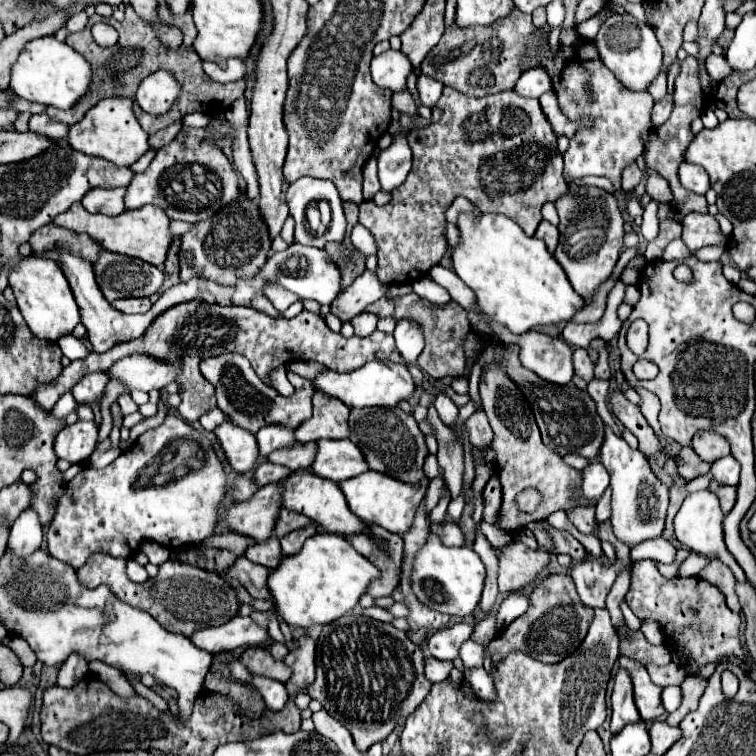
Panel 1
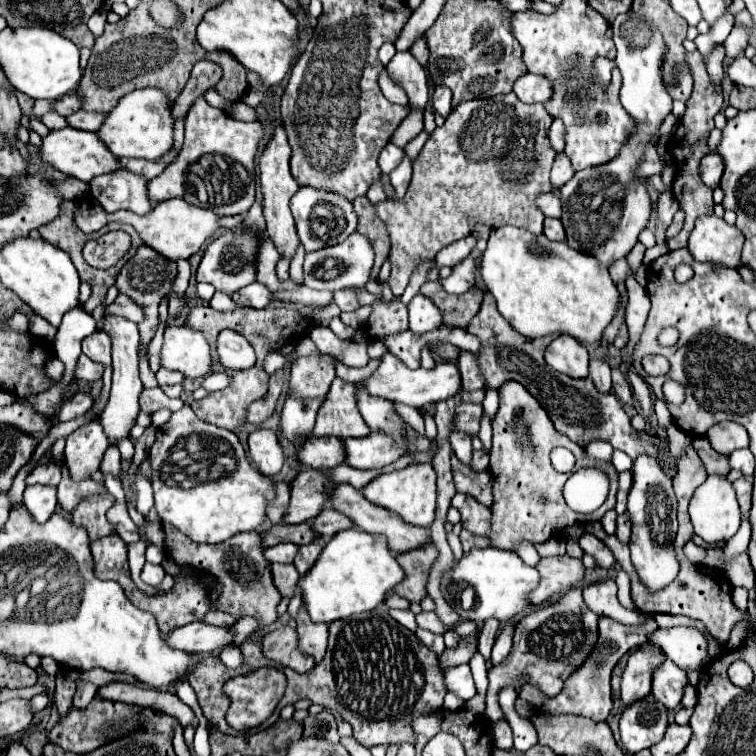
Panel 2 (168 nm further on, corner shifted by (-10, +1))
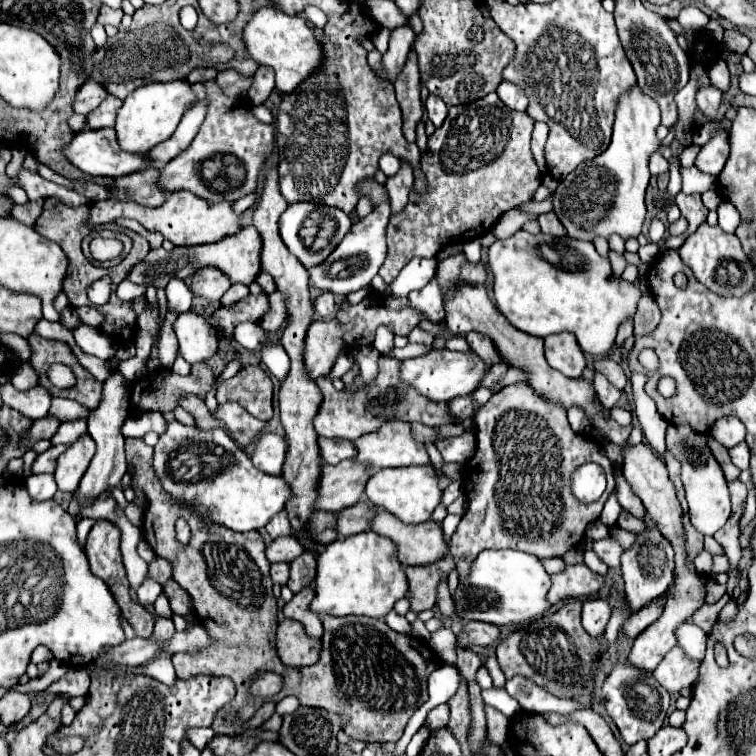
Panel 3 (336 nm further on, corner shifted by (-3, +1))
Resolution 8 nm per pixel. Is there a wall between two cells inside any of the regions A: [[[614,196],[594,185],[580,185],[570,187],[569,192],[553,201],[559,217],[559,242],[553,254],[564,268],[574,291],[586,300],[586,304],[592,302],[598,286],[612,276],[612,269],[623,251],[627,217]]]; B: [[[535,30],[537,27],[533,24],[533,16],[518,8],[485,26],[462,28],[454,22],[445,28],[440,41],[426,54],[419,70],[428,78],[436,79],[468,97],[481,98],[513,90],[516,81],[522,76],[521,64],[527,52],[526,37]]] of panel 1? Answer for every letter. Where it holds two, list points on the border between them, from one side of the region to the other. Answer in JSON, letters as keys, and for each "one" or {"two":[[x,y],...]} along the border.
{"A":"one","B":"one"}

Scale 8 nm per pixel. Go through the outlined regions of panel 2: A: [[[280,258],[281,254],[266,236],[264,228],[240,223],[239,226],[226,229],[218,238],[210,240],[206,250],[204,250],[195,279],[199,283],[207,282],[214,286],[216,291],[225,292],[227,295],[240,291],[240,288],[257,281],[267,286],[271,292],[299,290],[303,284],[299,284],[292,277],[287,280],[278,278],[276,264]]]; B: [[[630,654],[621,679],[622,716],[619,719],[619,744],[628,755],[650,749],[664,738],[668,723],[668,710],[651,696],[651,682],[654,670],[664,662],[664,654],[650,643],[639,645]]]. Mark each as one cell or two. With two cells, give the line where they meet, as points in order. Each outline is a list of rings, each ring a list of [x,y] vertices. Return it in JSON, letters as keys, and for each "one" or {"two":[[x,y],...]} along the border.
{"A":{"two":[[265,235],[259,242],[259,248],[256,253],[255,270],[257,280]]},"B":{"two":[[650,695],[646,695],[622,709]]}}

